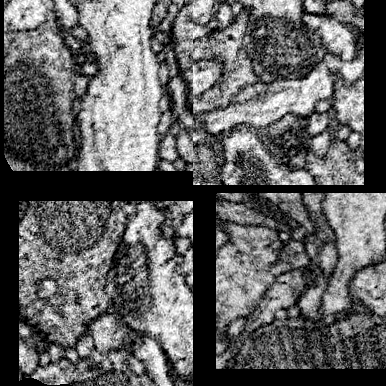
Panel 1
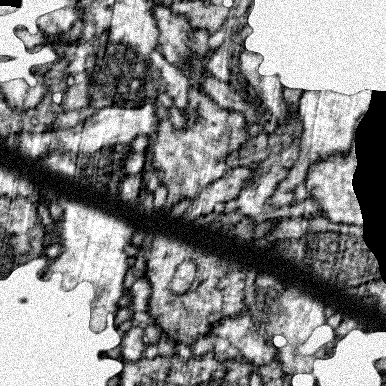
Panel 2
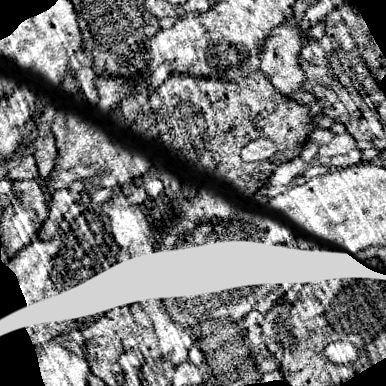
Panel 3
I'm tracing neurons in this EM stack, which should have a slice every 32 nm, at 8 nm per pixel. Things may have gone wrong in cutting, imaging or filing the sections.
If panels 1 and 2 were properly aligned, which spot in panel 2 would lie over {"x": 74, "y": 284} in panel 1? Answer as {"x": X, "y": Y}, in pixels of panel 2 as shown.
{"x": 213, "y": 273}

